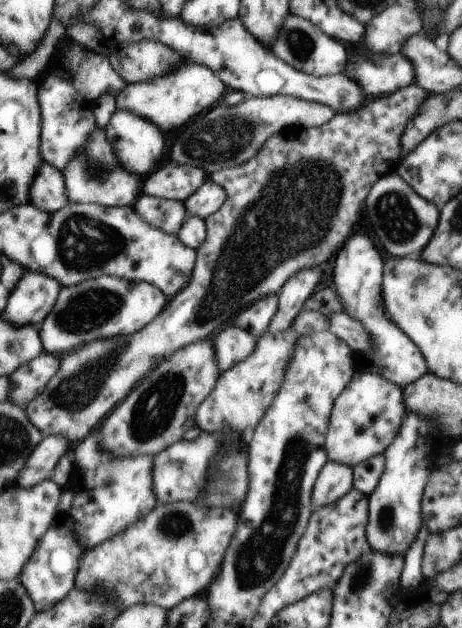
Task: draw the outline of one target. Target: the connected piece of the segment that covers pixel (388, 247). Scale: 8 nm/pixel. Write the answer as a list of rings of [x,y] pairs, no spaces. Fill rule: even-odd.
[[[396,172],[382,176],[372,186],[372,190],[366,198],[366,212],[368,212],[372,230],[380,242],[380,246],[388,254],[398,256],[398,258],[414,255],[416,252],[424,250],[426,244],[430,242],[432,234],[436,231],[440,217],[437,206],[424,200],[422,196],[414,194],[414,190]]]

